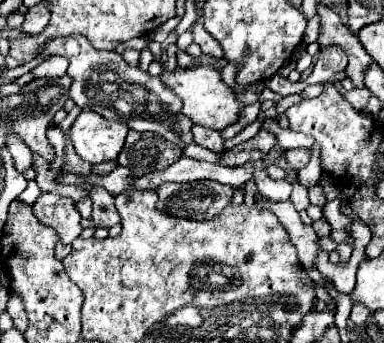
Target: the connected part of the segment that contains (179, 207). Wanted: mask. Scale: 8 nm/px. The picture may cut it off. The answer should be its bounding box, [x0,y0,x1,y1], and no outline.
[157,180,233,220]

